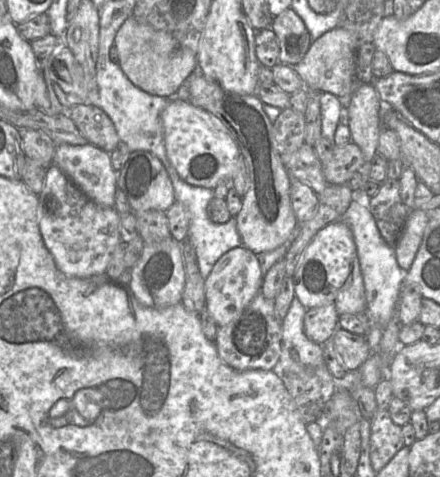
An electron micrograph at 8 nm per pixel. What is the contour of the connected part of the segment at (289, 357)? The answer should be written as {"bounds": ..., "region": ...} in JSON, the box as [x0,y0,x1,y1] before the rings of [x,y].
{"bounds":[273,296,324,377],"region":[[[295,296],[282,321],[282,348],[276,367],[273,369],[280,377],[290,365],[305,364],[319,366],[324,364],[323,344],[310,341],[305,333],[303,320],[307,309]]]}

